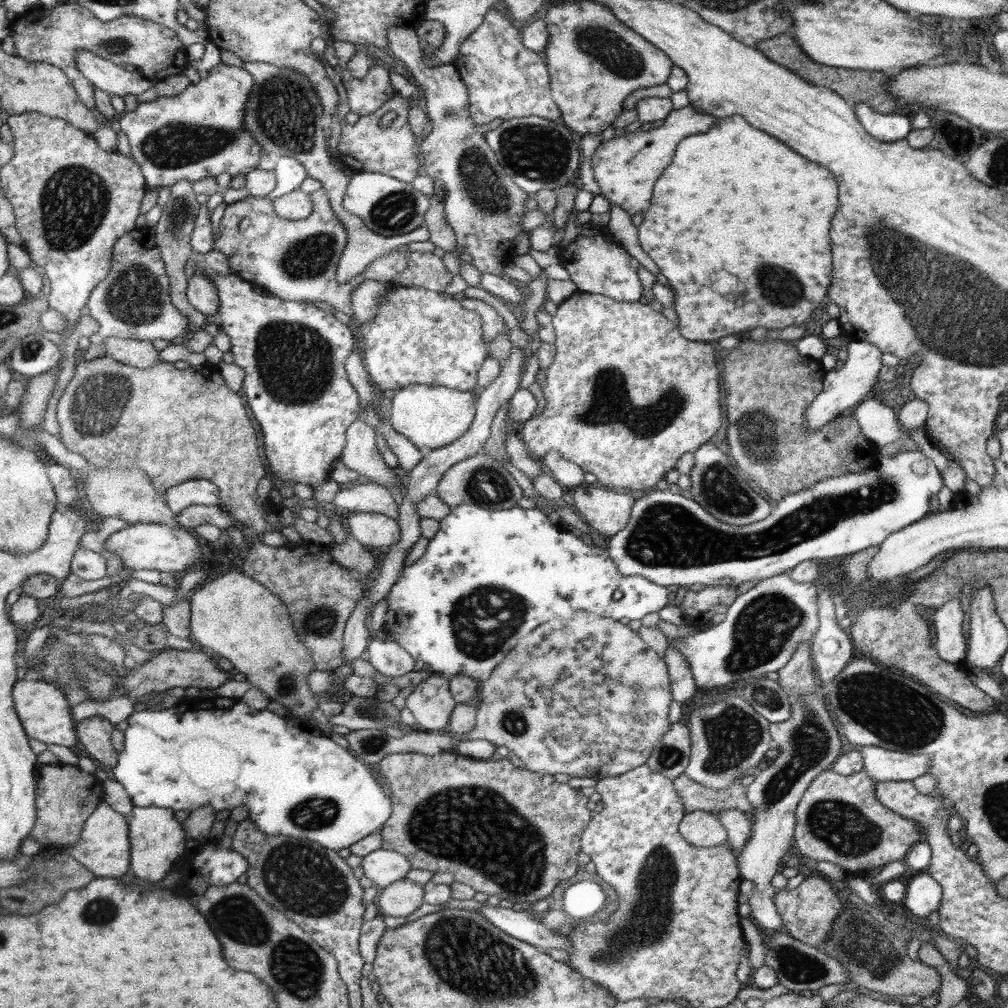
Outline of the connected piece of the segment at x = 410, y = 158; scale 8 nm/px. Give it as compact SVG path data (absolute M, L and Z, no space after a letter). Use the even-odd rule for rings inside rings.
M400 94L392 96L373 113L360 115L356 124L348 124L344 118L340 120L340 142L337 147L337 160L344 168L354 172L376 171L397 178L402 182L412 183L418 174L422 174L422 161L414 153L418 145L417 137L411 132L407 116L410 102L413 98L402 97ZM385 113L394 113L396 117L389 126L381 128L382 116Z

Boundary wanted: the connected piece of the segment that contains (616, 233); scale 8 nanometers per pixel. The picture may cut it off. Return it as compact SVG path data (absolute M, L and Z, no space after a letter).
M610 203L610 220L607 226L609 232L634 258L640 261L641 266L647 268L654 275L659 275L658 265L644 252L638 238L638 227L632 223L631 216L616 204Z

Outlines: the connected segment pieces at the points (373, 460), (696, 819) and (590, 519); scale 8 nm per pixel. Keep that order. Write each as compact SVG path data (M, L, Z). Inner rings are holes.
M362 418L348 426L346 444L340 458L350 471L364 476L365 481L384 487L394 486L403 497L406 496L405 480L397 470L393 470L396 468L384 462L378 453L376 432Z
M704 810L685 814L680 821L679 834L696 847L711 848L727 845L727 831L719 816Z
M586 481L574 488L574 508L581 514L591 530L612 537L630 520L634 499L630 494L620 494L612 489Z

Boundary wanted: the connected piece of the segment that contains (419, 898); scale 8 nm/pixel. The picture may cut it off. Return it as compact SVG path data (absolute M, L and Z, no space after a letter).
M404 878L382 889L375 904L379 915L410 916L424 903L424 889L419 883Z

